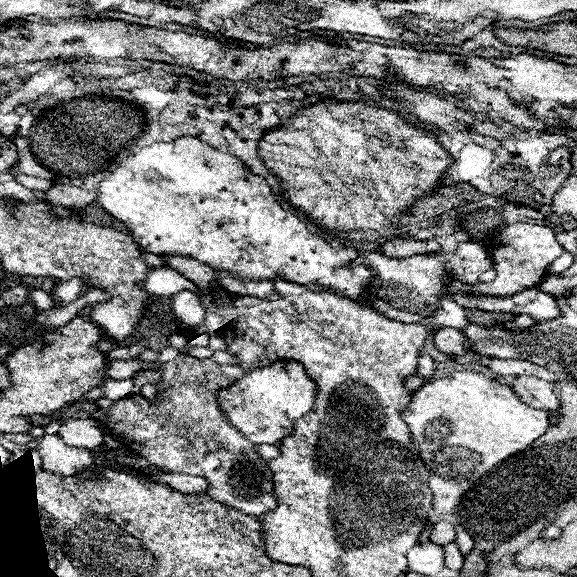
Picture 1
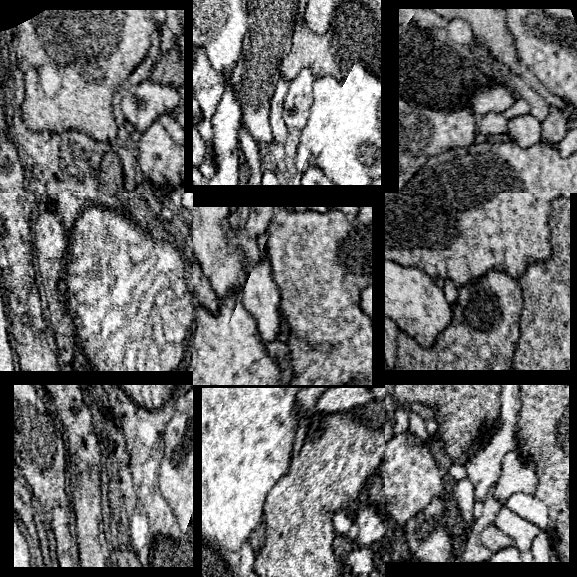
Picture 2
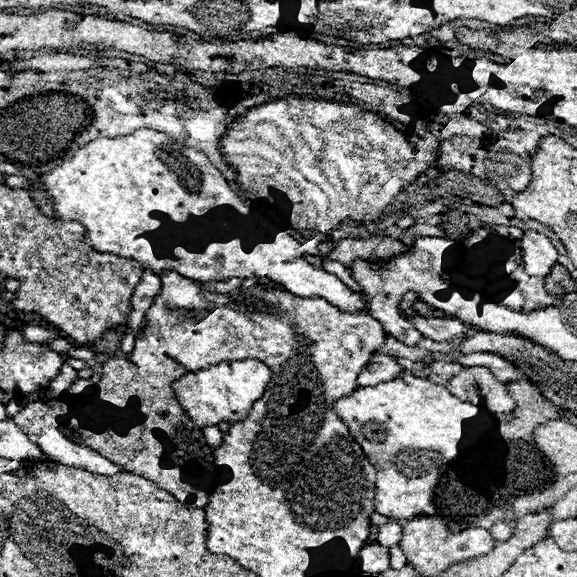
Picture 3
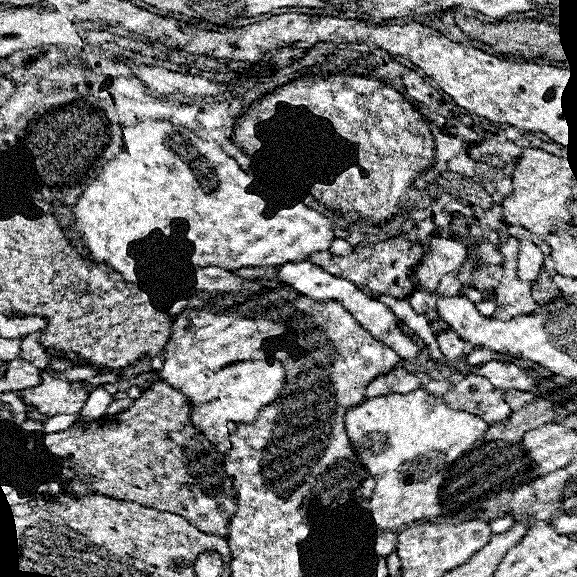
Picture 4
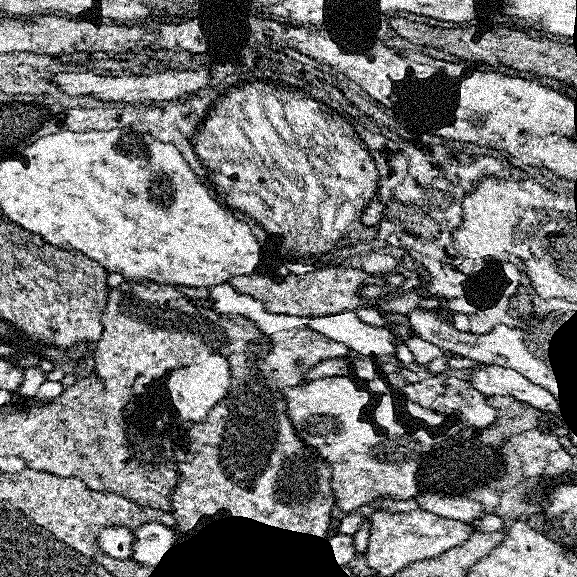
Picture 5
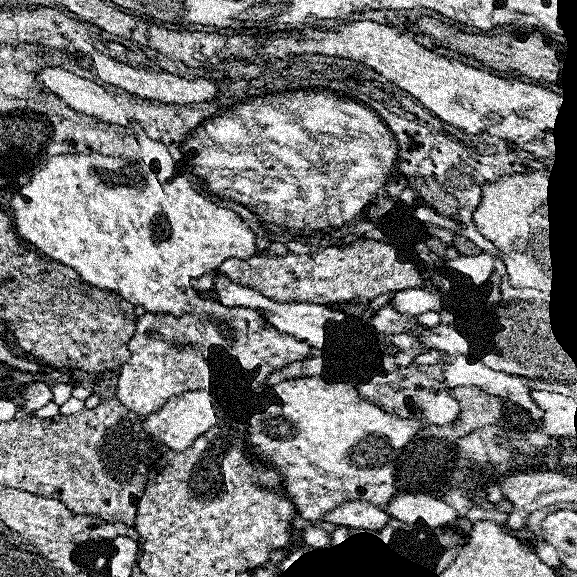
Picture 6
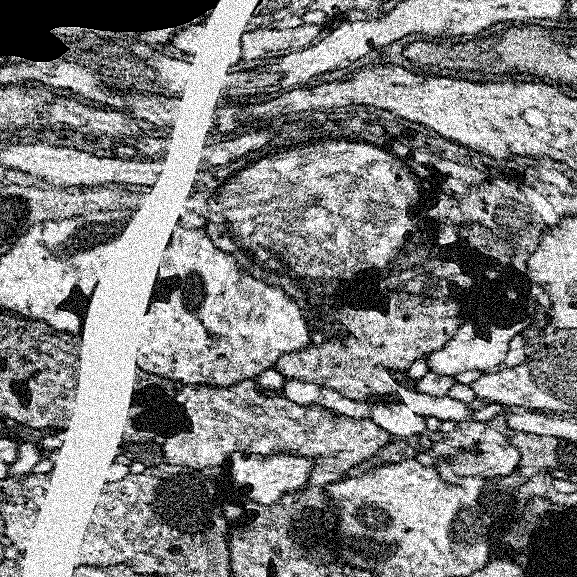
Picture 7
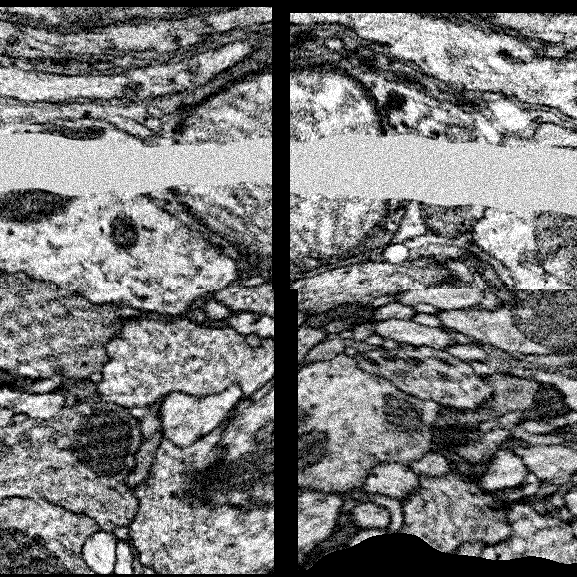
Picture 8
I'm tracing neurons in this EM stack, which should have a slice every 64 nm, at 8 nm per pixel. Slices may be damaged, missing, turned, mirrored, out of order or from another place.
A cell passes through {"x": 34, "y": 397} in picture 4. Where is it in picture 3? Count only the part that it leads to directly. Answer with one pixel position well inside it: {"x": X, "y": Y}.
{"x": 22, "y": 367}

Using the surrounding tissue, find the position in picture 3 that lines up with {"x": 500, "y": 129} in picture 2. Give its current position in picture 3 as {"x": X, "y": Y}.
{"x": 381, "y": 533}

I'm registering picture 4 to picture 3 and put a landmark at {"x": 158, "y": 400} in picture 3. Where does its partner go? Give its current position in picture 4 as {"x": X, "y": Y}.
{"x": 175, "y": 432}

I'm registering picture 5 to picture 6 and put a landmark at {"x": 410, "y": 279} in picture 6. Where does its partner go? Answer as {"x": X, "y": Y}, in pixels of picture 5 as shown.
{"x": 435, "y": 294}

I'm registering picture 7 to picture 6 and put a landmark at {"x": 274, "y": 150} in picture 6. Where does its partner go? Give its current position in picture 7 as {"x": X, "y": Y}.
{"x": 296, "y": 190}

